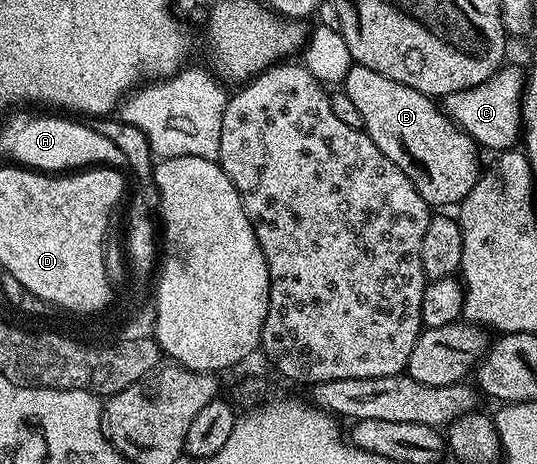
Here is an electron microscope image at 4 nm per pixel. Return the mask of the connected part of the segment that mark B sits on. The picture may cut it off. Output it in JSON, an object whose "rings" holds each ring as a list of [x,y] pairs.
{"rings":[[[352,64],[351,70],[347,72],[347,78],[341,82],[341,89],[342,92],[349,95],[349,99],[353,99],[357,111],[361,111],[363,129],[367,136],[373,139],[375,146],[394,165],[401,167],[401,171],[405,171],[409,183],[413,183],[413,187],[417,187],[417,195],[421,195],[421,199],[425,199],[428,207],[458,206],[459,202],[465,199],[465,195],[469,195],[469,191],[473,191],[481,172],[480,150],[471,136],[456,127],[448,117],[443,116],[432,98],[413,87],[405,87],[385,75],[377,75],[377,71],[369,71],[369,67],[356,64]]]}

